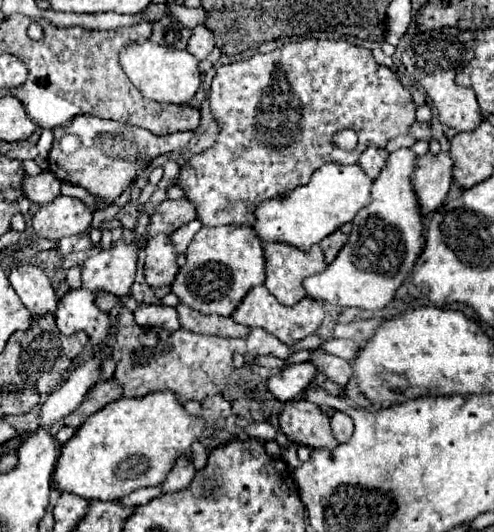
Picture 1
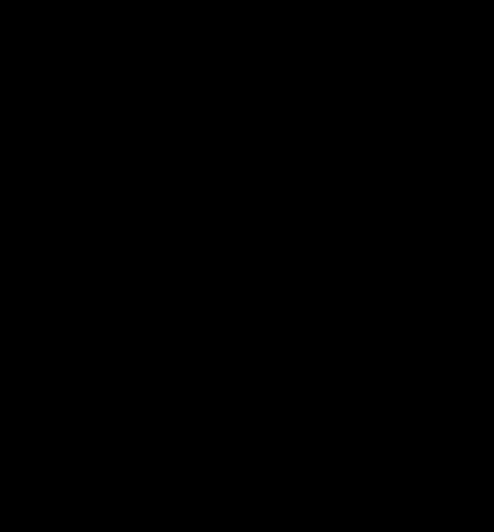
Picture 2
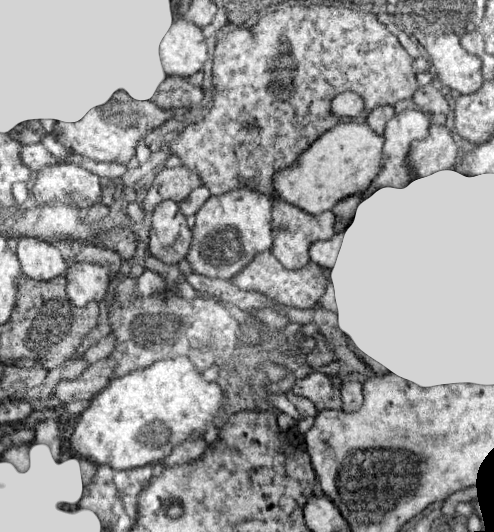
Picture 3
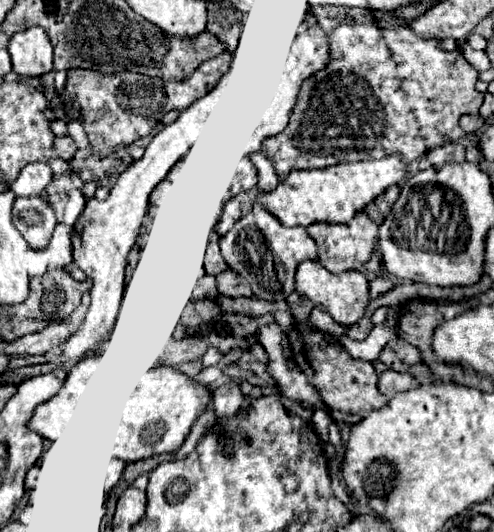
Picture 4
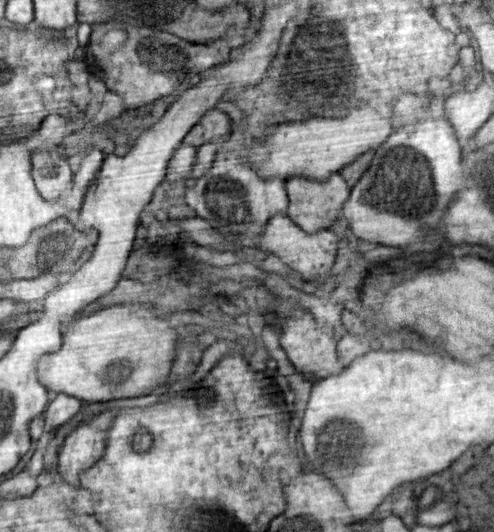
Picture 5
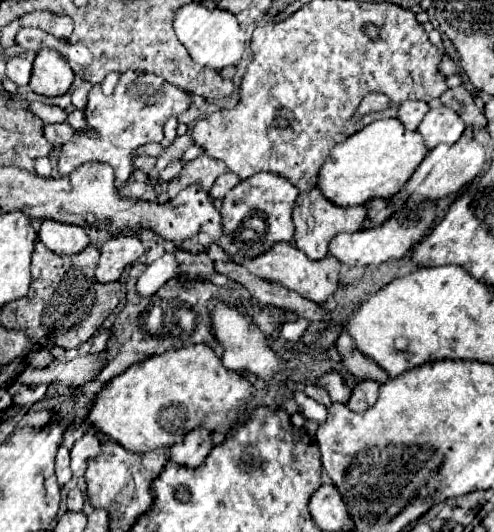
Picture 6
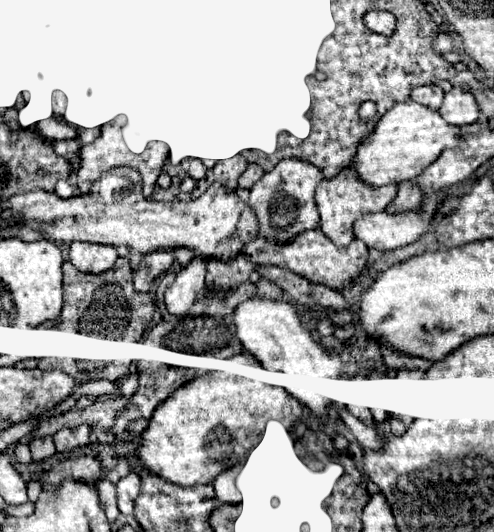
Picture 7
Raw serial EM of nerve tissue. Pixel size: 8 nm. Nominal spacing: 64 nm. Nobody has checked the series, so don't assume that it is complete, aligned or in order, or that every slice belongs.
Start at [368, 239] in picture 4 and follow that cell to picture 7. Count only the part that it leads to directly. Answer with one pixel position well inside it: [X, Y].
[343, 199]

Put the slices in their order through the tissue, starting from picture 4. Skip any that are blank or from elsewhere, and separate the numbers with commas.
4, 5, 1, 3, 6, 7

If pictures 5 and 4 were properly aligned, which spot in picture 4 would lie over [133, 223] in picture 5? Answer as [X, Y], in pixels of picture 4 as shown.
[122, 265]

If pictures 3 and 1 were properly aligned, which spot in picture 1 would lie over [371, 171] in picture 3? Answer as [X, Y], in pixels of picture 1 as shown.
[364, 205]

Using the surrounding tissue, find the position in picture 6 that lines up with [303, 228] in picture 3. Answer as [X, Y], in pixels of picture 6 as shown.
[327, 223]

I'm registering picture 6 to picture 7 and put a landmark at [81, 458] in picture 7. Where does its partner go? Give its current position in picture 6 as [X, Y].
[37, 416]

